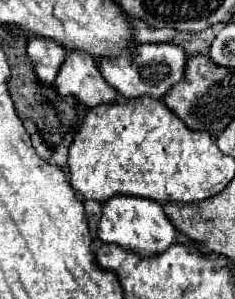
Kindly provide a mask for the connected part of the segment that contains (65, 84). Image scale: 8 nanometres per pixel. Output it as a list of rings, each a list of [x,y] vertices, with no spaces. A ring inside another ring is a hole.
[[[73,49],[67,51],[53,87],[59,95],[73,95],[87,107],[113,103],[119,97],[117,91],[101,77],[97,61],[89,53]]]

